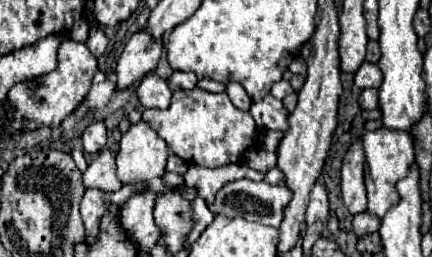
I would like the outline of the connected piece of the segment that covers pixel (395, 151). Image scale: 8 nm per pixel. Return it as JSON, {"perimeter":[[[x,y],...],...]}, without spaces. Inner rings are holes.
{"perimeter":[[[379,128],[375,132],[363,134],[363,148],[367,158],[365,160],[365,186],[367,186],[367,200],[369,200],[367,212],[383,218],[387,210],[393,206],[393,202],[397,202],[397,192],[395,192],[397,180],[407,174],[409,164],[415,160],[413,140],[405,132]]]}

